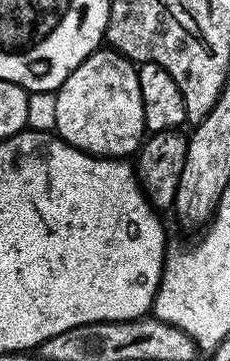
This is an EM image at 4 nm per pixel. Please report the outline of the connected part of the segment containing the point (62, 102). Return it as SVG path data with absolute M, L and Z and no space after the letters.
M100 48L87 57L71 73L59 89L54 91L57 100L57 124L54 133L73 148L97 158L126 159L134 155L145 137L145 108L141 104L141 84L136 63L124 54L110 48Z

